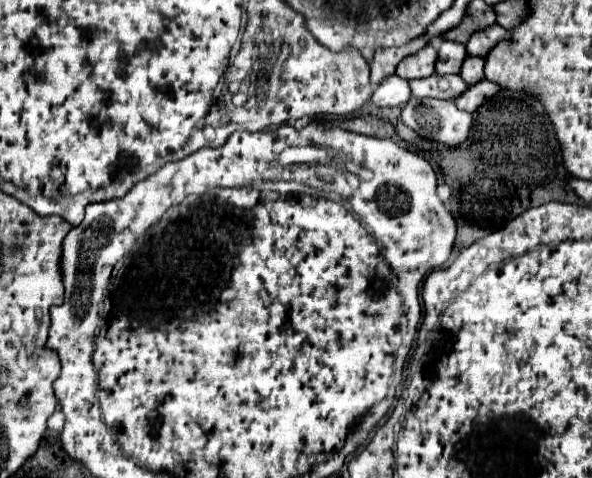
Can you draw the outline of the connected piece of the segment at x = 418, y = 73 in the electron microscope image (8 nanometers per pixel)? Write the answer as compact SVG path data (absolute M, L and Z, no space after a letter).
M428 43L424 51L418 51L416 55L410 55L404 59L404 63L398 63L396 75L410 81L410 79L424 79L434 73L434 63L436 63L438 51Z

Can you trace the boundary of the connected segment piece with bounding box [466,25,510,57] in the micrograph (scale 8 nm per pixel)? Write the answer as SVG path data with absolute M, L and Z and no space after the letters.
M492 25L492 27L486 27L486 31L476 31L472 33L472 39L468 39L466 43L466 49L470 55L480 55L480 57L486 57L486 53L500 41L500 39L506 39L510 33L500 27L500 25Z

